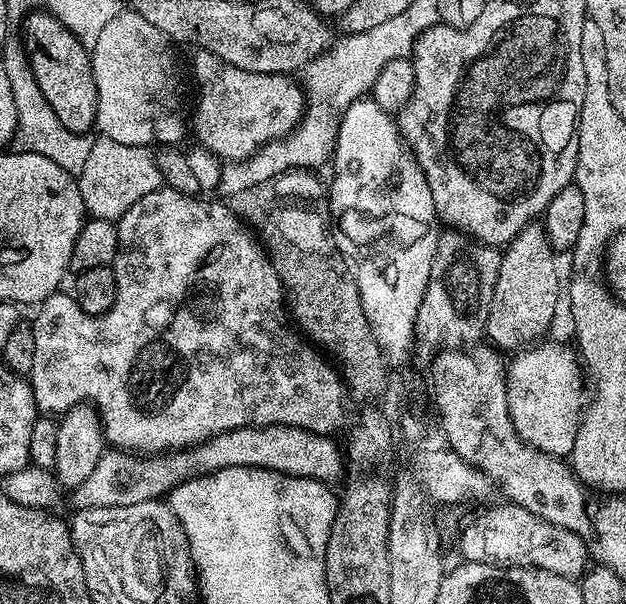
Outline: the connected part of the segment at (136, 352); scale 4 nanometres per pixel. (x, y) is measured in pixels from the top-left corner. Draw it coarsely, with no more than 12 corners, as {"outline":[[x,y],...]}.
{"outline":[[224,201],[119,221],[115,304],[36,307],[45,416],[142,456],[337,436],[334,363]]}

